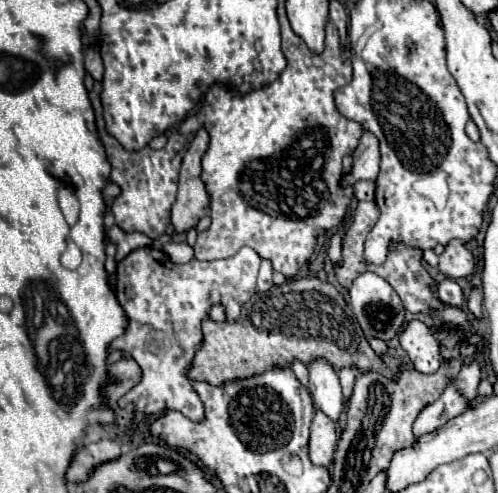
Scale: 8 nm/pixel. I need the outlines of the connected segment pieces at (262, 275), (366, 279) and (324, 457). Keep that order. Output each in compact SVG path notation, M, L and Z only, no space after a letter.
M262 259L260 273L258 273L258 291L268 291L272 287L272 263L268 259Z
M362 273L360 277L354 279L352 287L350 287L350 299L352 299L352 309L354 315L364 331L364 335L382 339L382 341L390 341L394 339L400 331L402 331L402 323L404 323L404 305L400 301L400 297L396 295L396 291L376 273Z
M316 411L310 433L310 459L314 465L330 465L334 449L338 445L338 429L332 419L328 419L322 411Z

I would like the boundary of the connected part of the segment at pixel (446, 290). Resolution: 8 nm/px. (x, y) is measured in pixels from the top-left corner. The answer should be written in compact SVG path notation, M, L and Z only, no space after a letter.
M444 279L442 283L438 283L436 295L440 297L440 301L444 301L444 303L448 303L452 307L462 307L466 303L464 291L460 289L460 285L454 279Z

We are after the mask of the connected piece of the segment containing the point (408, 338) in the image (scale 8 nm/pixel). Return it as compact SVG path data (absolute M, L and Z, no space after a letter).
M410 321L400 333L400 345L420 373L436 373L440 367L440 343L422 321Z

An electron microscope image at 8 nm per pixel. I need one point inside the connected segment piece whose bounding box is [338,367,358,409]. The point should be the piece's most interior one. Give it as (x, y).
(347, 376)

